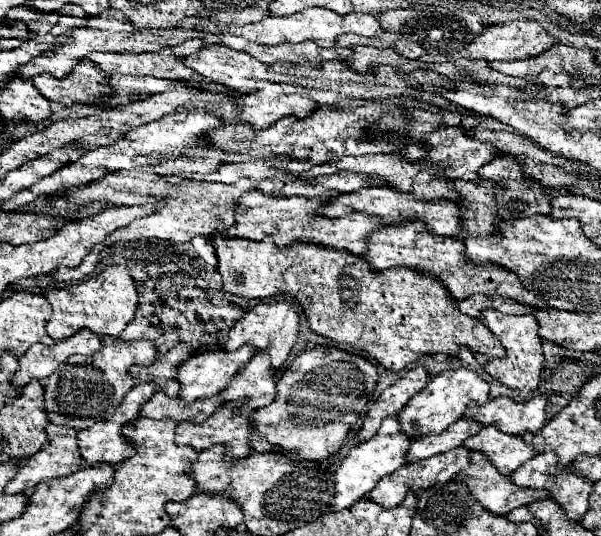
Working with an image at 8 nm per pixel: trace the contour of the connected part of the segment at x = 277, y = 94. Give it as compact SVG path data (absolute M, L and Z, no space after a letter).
M268 87L238 97L236 107L240 109L240 121L250 123L254 129L266 129L288 115L296 119L310 117L316 109L316 103L302 93L286 95L280 87Z

